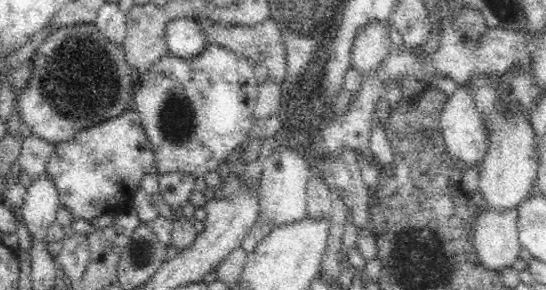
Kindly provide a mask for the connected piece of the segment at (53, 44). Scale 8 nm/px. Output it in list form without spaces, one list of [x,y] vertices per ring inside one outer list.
[[[93,24],[60,27],[39,48],[34,61],[33,74],[25,92],[19,99],[24,125],[34,136],[53,144],[72,139],[79,131],[120,117],[132,109],[128,102],[133,99],[136,74],[128,67],[122,44],[115,44],[98,33]]]

